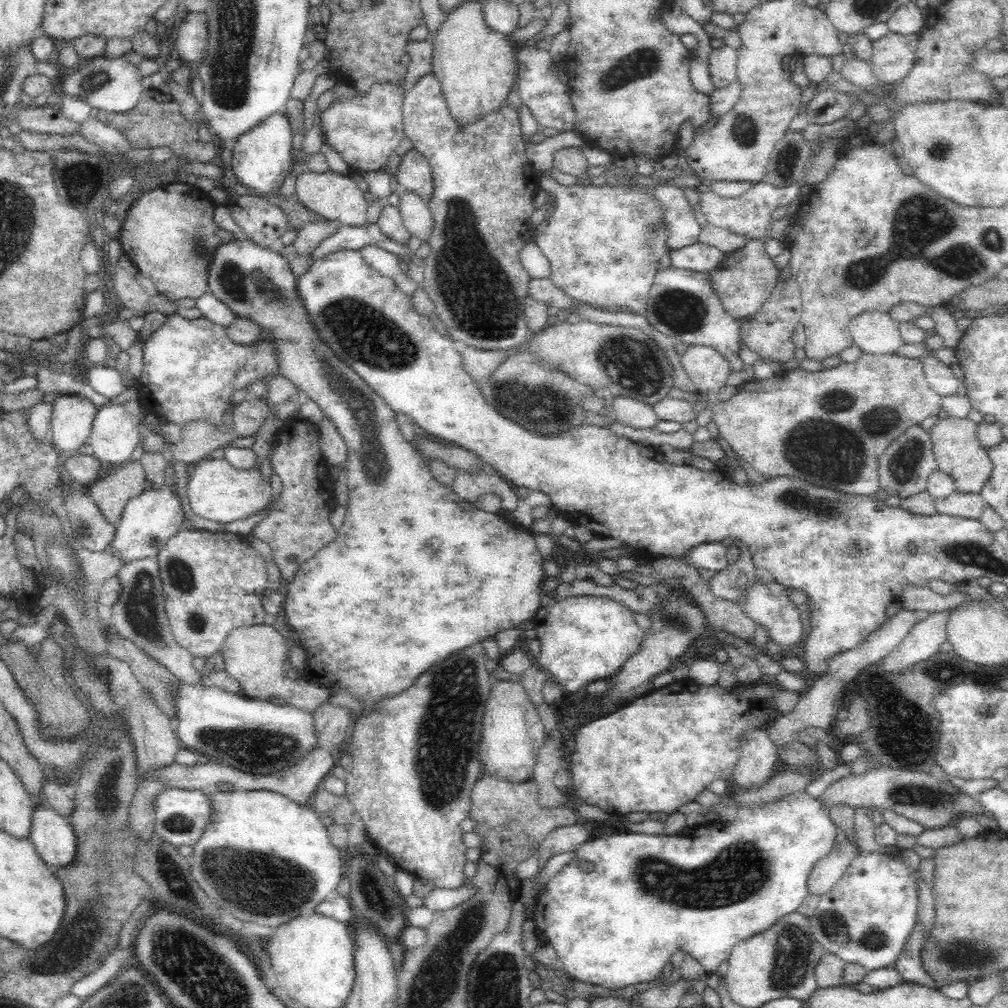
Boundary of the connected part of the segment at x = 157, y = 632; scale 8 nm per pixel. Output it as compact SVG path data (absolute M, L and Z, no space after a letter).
M142 558L128 562L118 572L123 590L112 607L113 626L120 635L134 642L142 652L154 657L164 665L174 676L188 685L201 684L201 674L192 666L193 656L186 648L180 646L171 631L169 619L165 612L163 583L157 558Z

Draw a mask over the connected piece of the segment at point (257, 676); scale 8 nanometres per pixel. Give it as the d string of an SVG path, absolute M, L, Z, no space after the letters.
M270 623L234 628L222 643L220 651L225 662L225 671L234 677L241 687L241 695L249 699L269 701L280 698L284 704L290 704L307 714L313 714L324 700L328 699L326 691L318 691L318 685L308 680L295 680L285 676L284 662L288 660L288 650L298 646L293 639L284 637Z

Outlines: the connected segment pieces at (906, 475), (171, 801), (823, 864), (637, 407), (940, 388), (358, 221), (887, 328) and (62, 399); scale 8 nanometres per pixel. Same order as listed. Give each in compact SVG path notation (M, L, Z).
M916 424L907 428L898 438L895 438L879 458L878 476L879 488L888 495L902 498L914 496L927 490L928 476L937 469L937 460L932 450L930 433Z
M167 787L158 794L154 812L158 836L174 846L193 846L206 834L206 826L209 826L212 820L213 806L209 794L203 790Z
M844 840L823 856L811 870L808 878L808 894L820 896L828 892L834 883L842 878L849 862L858 856L860 851L854 841Z
M612 396L612 407L614 407L614 417L622 425L654 429L656 424L658 424L659 418L656 416L651 405L638 402L634 398Z
M925 357L920 361L923 363L926 380L936 394L945 397L961 393L960 381L952 373L950 365L944 365L942 361L932 357Z
M332 170L326 172L302 171L295 182L293 204L302 204L327 220L338 220L344 226L363 226L367 222L365 192L358 188L351 173L343 175Z
M867 310L852 317L848 328L854 344L865 354L894 356L904 344L898 325L889 313Z
M58 394L53 399L50 416L54 445L69 453L77 453L80 446L88 443L97 408L94 402L81 395Z

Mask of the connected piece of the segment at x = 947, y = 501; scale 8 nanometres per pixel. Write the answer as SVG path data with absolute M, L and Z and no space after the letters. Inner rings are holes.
M952 492L946 498L934 499L938 514L979 519L986 503L980 493Z

